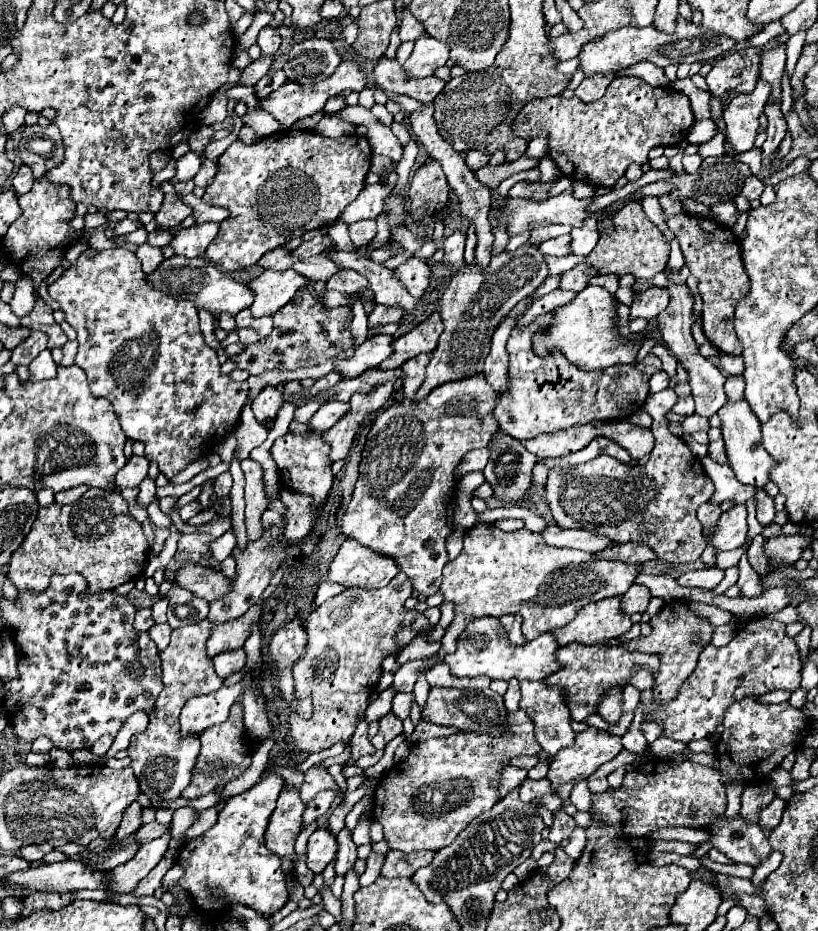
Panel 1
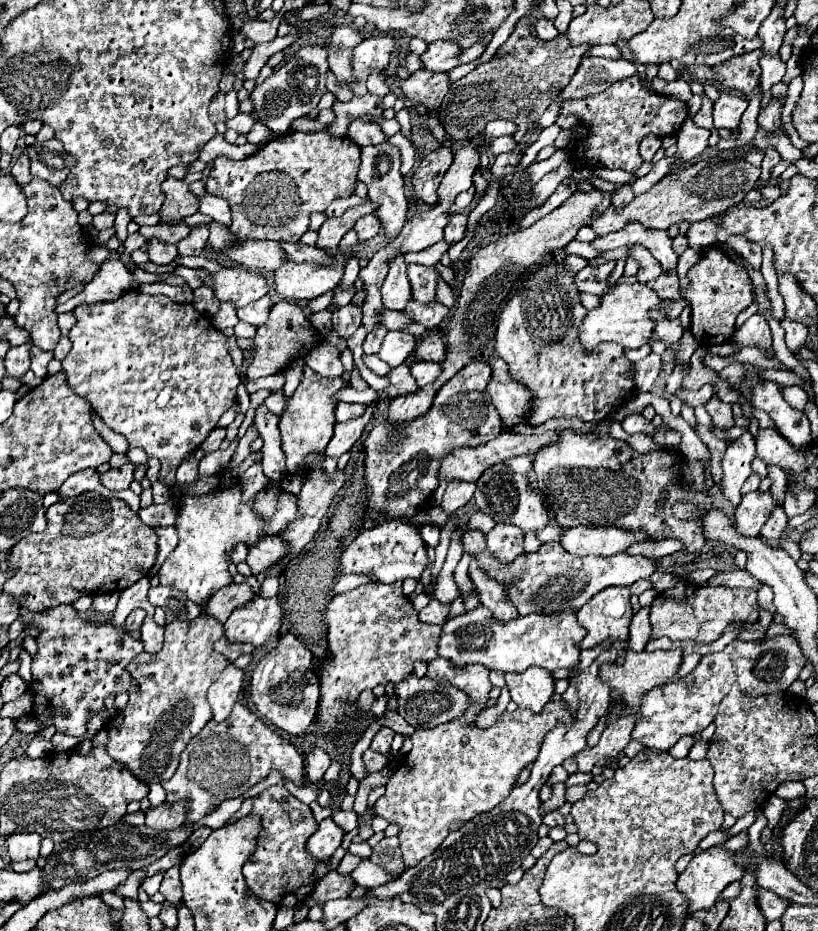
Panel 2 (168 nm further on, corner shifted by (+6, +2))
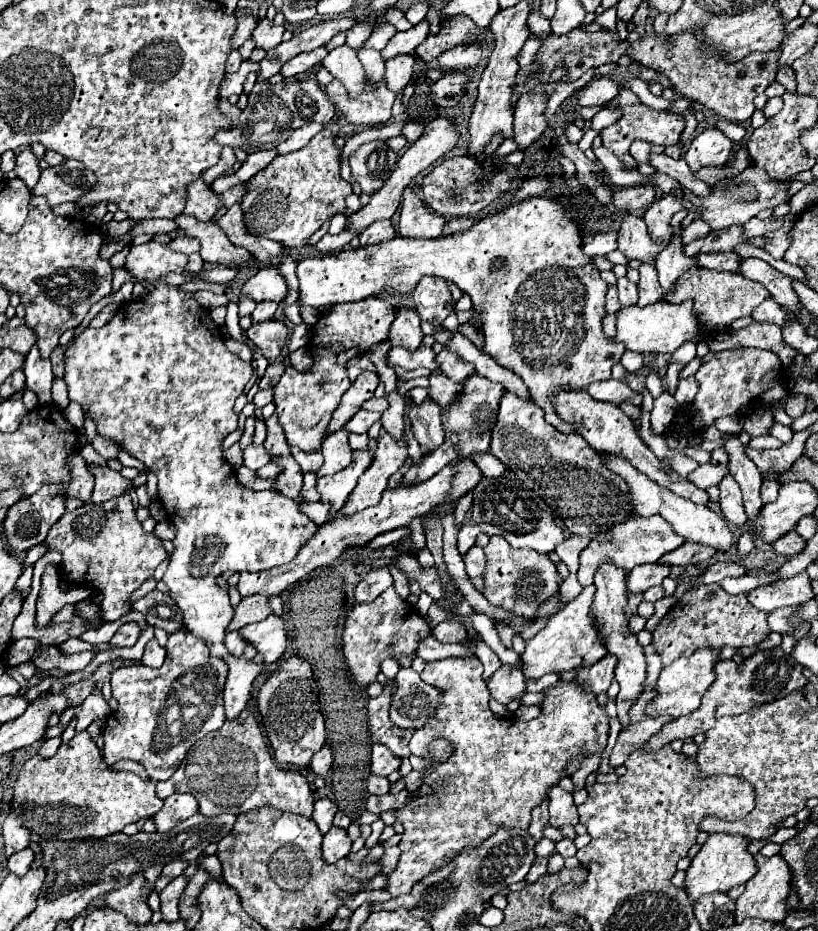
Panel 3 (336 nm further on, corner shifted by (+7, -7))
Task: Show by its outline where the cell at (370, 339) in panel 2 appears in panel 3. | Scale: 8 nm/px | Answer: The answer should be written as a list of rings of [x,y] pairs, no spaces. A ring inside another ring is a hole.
[[[370,371],[362,373],[362,375],[352,383],[352,387],[344,393],[338,409],[334,411],[334,417],[332,417],[330,425],[328,425],[326,435],[342,429],[342,425],[346,425],[346,421],[350,421],[350,417],[354,417],[354,413],[360,411],[362,403],[368,401],[368,399],[372,399],[378,383],[380,383],[378,375],[374,375],[374,373],[370,373]]]

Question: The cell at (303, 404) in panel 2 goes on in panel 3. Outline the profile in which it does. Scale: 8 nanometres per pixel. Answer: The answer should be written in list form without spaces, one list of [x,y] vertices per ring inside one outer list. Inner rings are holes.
[[[370,297],[358,303],[334,305],[328,313],[324,313],[318,323],[312,327],[310,353],[314,365],[310,371],[296,371],[292,365],[286,365],[282,379],[274,387],[274,403],[280,423],[284,427],[284,435],[288,443],[298,445],[302,451],[316,451],[322,445],[326,427],[334,409],[338,407],[342,395],[350,387],[350,379],[346,373],[348,357],[360,355],[372,345],[378,345],[388,339],[390,325],[394,323],[394,301]]]

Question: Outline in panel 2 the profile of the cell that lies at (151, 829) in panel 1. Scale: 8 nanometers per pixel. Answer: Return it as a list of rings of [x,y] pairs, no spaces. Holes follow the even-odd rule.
[[[171,804],[171,806],[157,806],[149,808],[145,812],[145,826],[149,828],[161,828],[161,830],[171,830],[179,828],[185,822],[185,804]]]

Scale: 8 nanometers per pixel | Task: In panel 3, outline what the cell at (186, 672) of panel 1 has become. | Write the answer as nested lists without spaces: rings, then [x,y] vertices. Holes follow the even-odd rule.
[[[188,629],[172,633],[166,651],[168,655],[160,669],[136,663],[120,667],[112,673],[112,697],[118,701],[118,711],[106,719],[104,727],[104,761],[112,765],[120,759],[134,759],[146,769],[154,783],[170,779],[188,753],[190,745],[194,745],[194,741],[202,739],[206,733],[218,731],[226,721],[226,713],[222,709],[222,689],[226,683],[228,665],[210,657],[206,643],[200,637],[194,637]]]

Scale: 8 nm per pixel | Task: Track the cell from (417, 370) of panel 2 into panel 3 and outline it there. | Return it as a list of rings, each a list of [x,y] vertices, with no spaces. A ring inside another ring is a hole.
[[[432,373],[428,393],[430,393],[430,399],[438,401],[438,405],[450,407],[458,399],[458,395],[462,393],[462,385],[450,381],[444,373],[438,373],[438,375]]]

